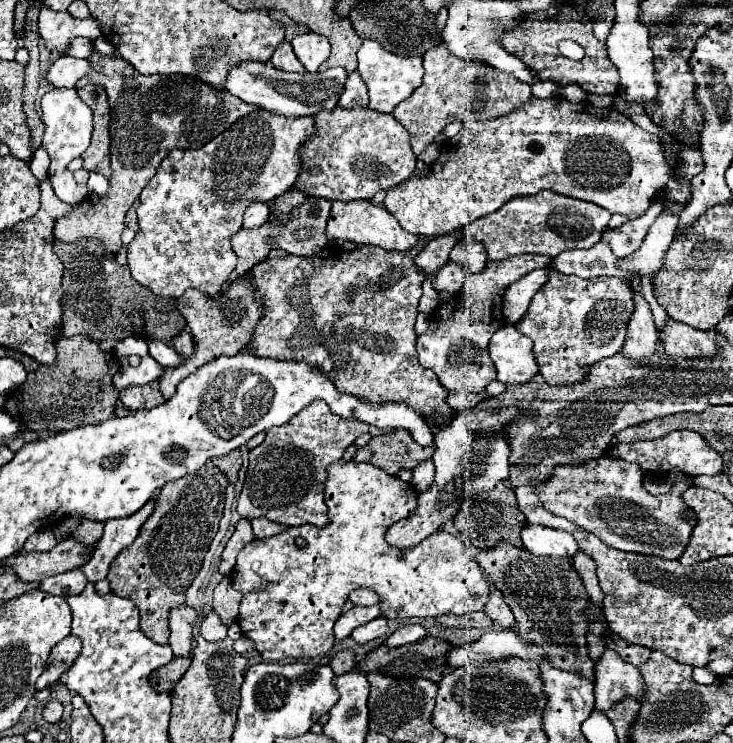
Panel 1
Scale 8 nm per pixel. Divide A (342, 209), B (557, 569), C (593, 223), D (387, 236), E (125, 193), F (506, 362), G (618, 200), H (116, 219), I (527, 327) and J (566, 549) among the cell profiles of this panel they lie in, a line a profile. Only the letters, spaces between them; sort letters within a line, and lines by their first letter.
A D
B
C
E H
F
G
I
J

